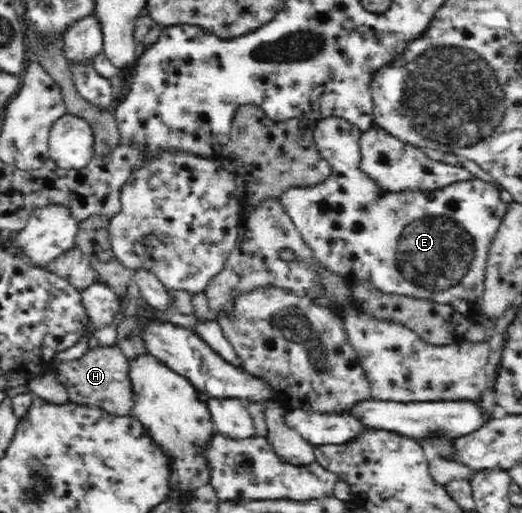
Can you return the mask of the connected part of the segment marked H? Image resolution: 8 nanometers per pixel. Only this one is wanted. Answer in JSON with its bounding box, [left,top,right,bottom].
[54,343,134,417]

